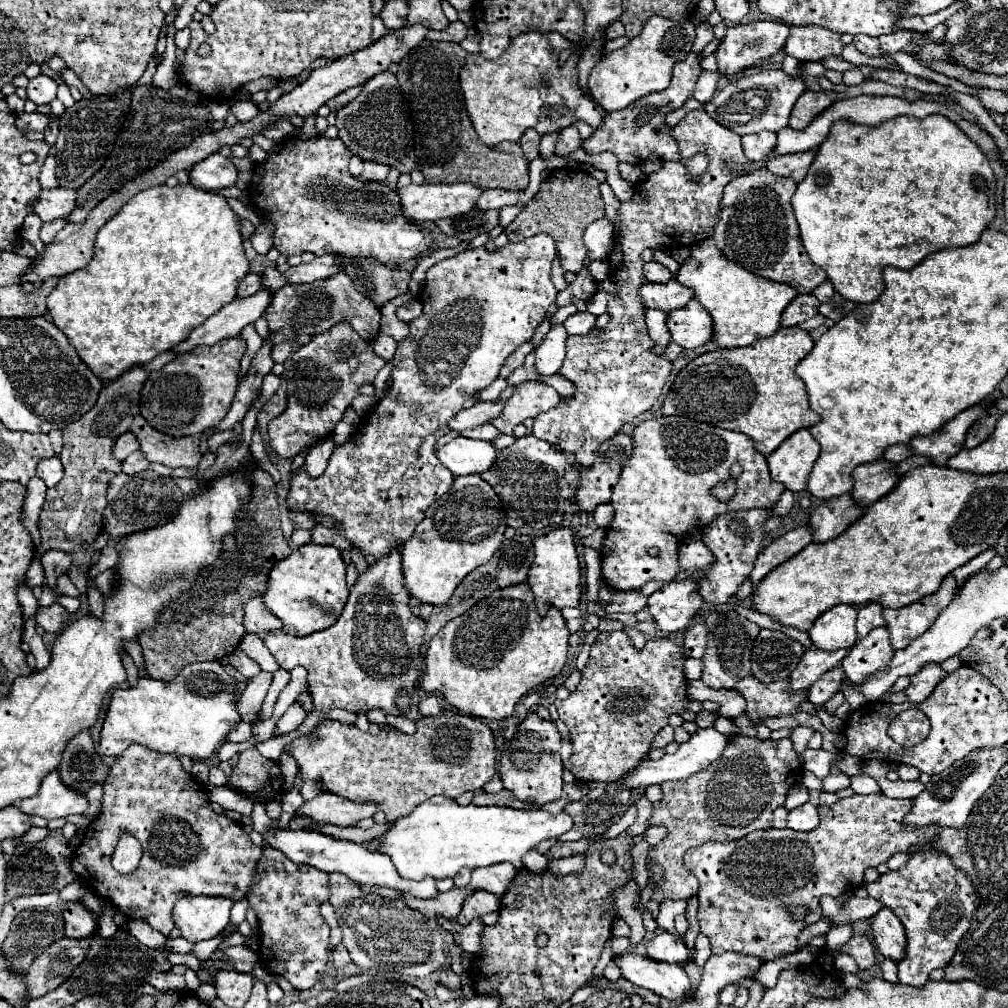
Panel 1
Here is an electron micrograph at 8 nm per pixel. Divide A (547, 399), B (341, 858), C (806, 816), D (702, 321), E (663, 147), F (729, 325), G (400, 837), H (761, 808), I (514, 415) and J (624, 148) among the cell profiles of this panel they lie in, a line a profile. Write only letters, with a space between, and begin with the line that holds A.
A I
B
C
D
E J
F
G
H

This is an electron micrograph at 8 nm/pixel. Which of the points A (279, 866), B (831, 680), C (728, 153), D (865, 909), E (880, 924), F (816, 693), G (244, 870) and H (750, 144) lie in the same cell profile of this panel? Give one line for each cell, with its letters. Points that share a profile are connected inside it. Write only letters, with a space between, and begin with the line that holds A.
A
B F
C
D
E
G
H

